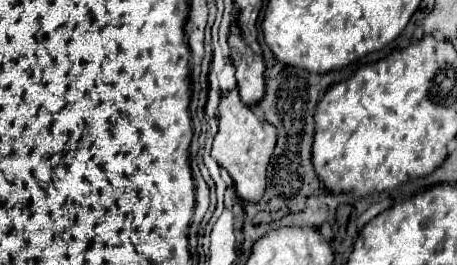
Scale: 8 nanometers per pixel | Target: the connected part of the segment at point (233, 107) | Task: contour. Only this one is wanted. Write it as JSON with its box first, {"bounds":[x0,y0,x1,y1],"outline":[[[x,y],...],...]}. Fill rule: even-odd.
{"bounds":[211,90,277,202],"outline":[[[233,90],[221,98],[219,104],[219,132],[213,140],[211,156],[229,172],[233,178],[233,188],[239,200],[243,202],[259,202],[267,190],[267,166],[273,156],[273,148],[277,144],[275,128],[269,122],[261,122],[249,106],[245,106],[239,98],[239,92]]]}

